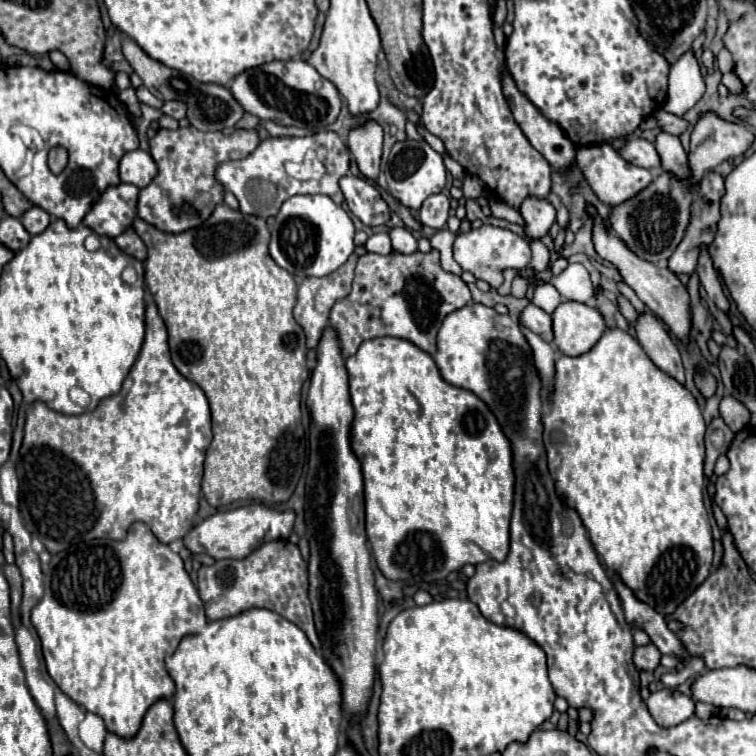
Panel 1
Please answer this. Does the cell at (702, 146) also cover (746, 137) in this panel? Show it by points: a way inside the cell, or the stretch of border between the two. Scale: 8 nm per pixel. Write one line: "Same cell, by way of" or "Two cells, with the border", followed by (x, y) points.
Same cell, by way of (706, 146)

